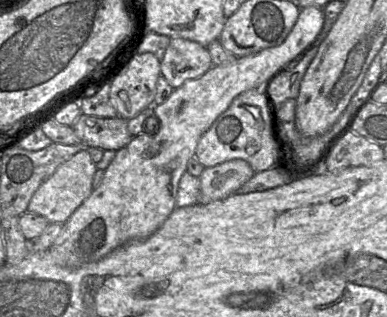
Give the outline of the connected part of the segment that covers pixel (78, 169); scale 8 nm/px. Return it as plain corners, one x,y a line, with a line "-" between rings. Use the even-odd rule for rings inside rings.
82,149
59,165
56,171
40,185
33,194
27,210
44,216
50,223
65,223
93,191
92,180
96,170
96,163
92,161
88,150

